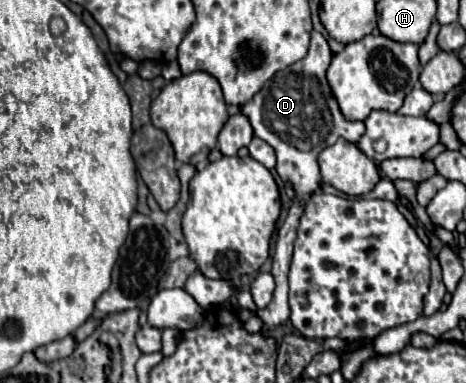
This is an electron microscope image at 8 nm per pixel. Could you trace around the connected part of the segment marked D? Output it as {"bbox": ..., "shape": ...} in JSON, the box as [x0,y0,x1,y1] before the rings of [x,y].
{"bbox":[242,31,366,333],"shape":[[[312,31],[308,55],[278,71],[274,79],[270,79],[264,89],[242,107],[242,113],[250,119],[254,127],[254,135],[264,139],[268,145],[276,151],[276,171],[282,177],[284,183],[290,183],[294,187],[296,199],[292,201],[288,209],[288,217],[284,225],[278,231],[276,239],[276,253],[272,263],[272,277],[276,281],[274,297],[268,307],[258,309],[258,317],[262,321],[262,333],[278,327],[284,323],[290,315],[288,309],[288,273],[290,273],[290,261],[292,261],[292,249],[296,241],[296,229],[298,221],[304,213],[304,207],[308,199],[320,189],[320,171],[318,171],[318,155],[322,149],[332,145],[338,137],[344,137],[350,143],[358,143],[358,137],[366,131],[362,121],[346,121],[344,115],[338,109],[338,103],[330,91],[330,85],[326,81],[326,69],[330,65],[332,51],[322,37],[322,33]]]}

